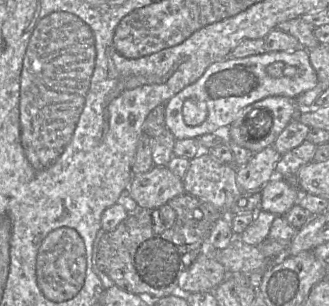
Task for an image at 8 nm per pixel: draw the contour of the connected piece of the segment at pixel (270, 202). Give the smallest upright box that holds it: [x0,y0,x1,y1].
[260,176,301,215]

